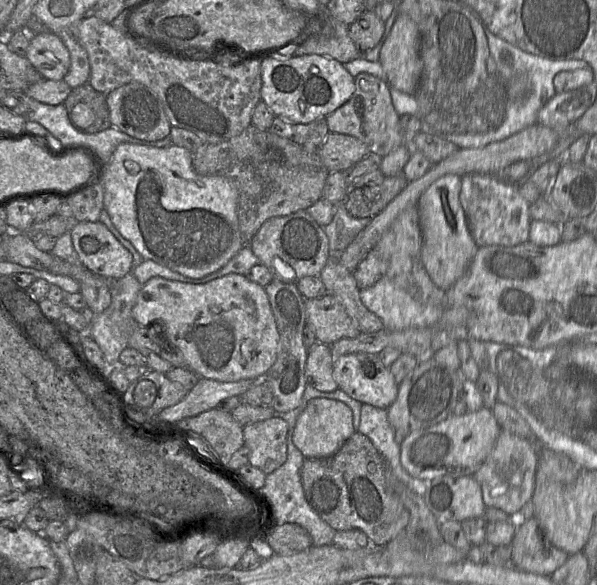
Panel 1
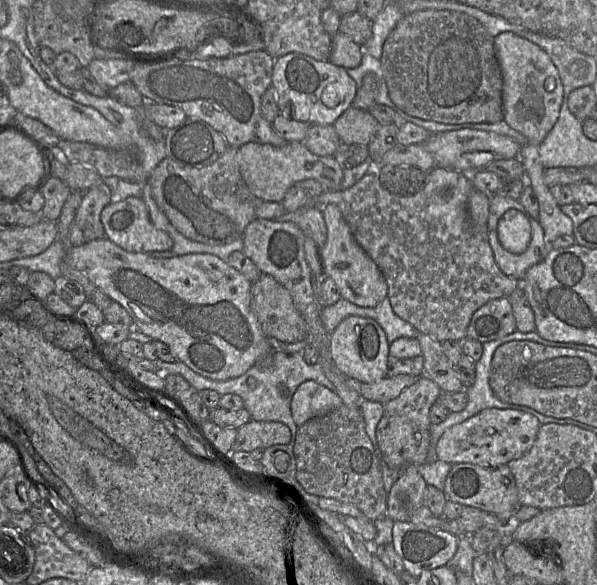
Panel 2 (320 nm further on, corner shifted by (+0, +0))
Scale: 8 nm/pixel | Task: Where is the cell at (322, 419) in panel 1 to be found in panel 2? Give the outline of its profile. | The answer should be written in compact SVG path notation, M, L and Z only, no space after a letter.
M313 380L301 383L290 404L291 415L298 427L308 420L327 414L342 405L339 396Z

